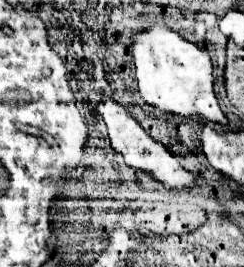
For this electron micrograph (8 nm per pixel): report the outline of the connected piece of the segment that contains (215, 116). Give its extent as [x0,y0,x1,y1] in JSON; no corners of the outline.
[130,25,226,125]

